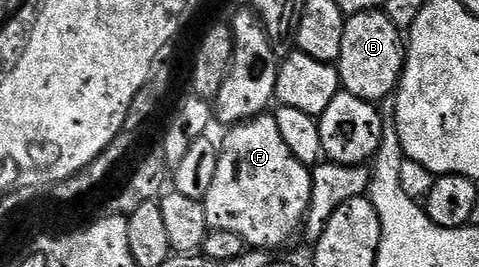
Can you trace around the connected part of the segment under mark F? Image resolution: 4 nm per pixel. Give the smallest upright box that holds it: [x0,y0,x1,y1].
[204,115,312,251]

